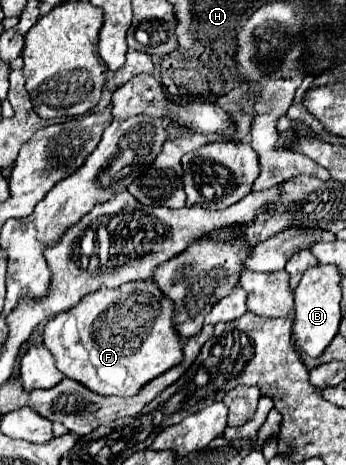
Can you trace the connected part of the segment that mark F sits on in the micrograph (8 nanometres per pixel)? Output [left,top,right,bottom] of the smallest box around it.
[44,279,182,397]

